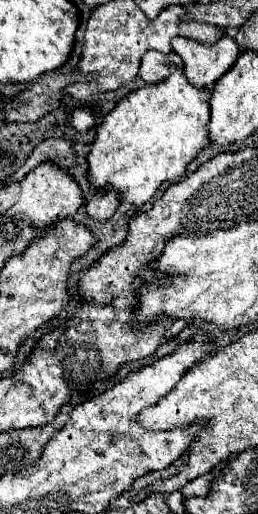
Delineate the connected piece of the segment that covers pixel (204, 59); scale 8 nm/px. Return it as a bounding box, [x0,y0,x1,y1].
[173,34,239,90]

